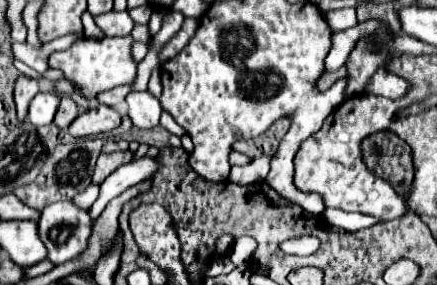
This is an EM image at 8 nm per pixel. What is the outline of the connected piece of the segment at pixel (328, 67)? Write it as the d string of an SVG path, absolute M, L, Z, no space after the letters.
M369 20L365 24L357 24L355 28L349 28L345 32L335 32L335 36L333 36L333 48L331 48L329 56L325 58L325 70L323 72L335 72L335 70L339 70L345 64L349 52L353 50L353 44L361 36L365 36L365 34L377 30L377 28L379 28L379 24L375 20Z

